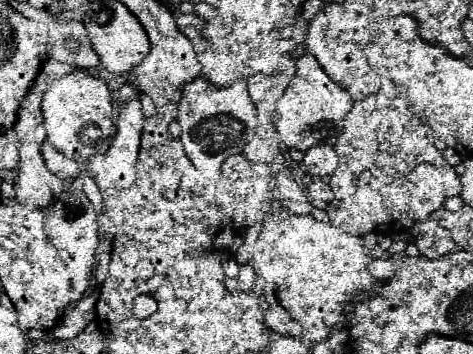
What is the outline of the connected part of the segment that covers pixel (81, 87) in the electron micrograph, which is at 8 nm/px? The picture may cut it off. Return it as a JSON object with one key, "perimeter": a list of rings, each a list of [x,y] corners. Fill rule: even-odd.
{"perimeter":[[[77,70],[71,74],[65,74],[57,80],[53,80],[49,84],[49,90],[43,96],[43,126],[47,132],[49,142],[67,158],[89,158],[91,154],[95,154],[101,146],[103,140],[107,140],[113,134],[113,126],[115,126],[115,112],[111,106],[111,96],[107,86],[89,72]],[[89,124],[95,124],[101,132],[101,138],[95,142],[89,142],[87,138],[81,138],[81,130]]]}

